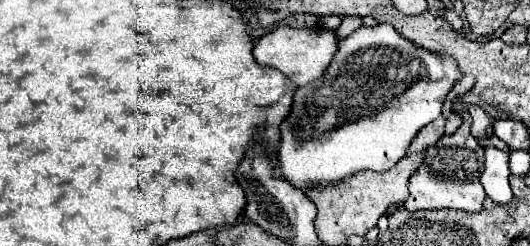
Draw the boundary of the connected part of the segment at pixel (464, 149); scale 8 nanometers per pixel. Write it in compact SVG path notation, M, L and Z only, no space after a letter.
M463 124L461 130L457 130L453 136L443 134L437 144L431 144L425 150L423 166L415 170L415 174L409 178L409 200L405 202L405 210L437 210L437 208L453 208L453 210L465 210L465 212L479 212L481 204L485 200L485 190L479 182L479 176L483 172L483 158L485 152L477 144L477 140L471 136L469 126Z

